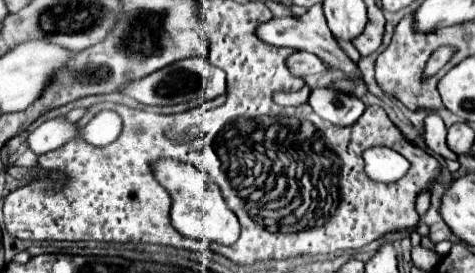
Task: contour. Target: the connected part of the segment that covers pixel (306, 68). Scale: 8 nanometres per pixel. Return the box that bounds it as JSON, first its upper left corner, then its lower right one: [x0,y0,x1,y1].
[287,51,325,79]

